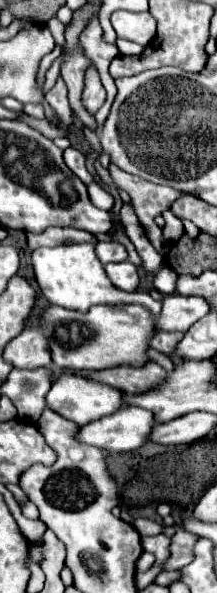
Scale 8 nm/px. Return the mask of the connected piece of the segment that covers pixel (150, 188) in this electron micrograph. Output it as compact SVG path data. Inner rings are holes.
M110 164L108 170L110 170L110 176L114 178L116 186L122 188L132 198L136 216L138 216L140 224L144 226L150 244L156 248L158 254L164 256L170 248L168 248L168 242L166 242L162 230L154 224L154 218L160 216L164 210L170 210L170 204L174 204L172 200L176 200L178 196L186 196L186 194L178 192L170 186L152 184L148 180L142 180L140 176L122 172L114 164Z

